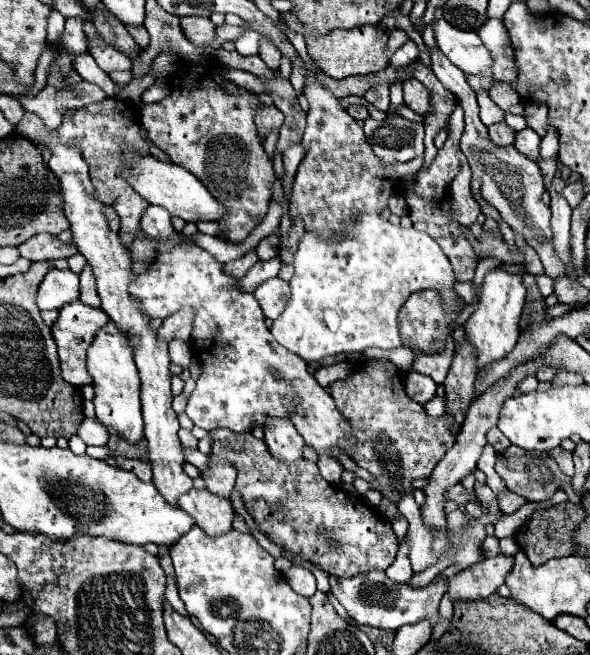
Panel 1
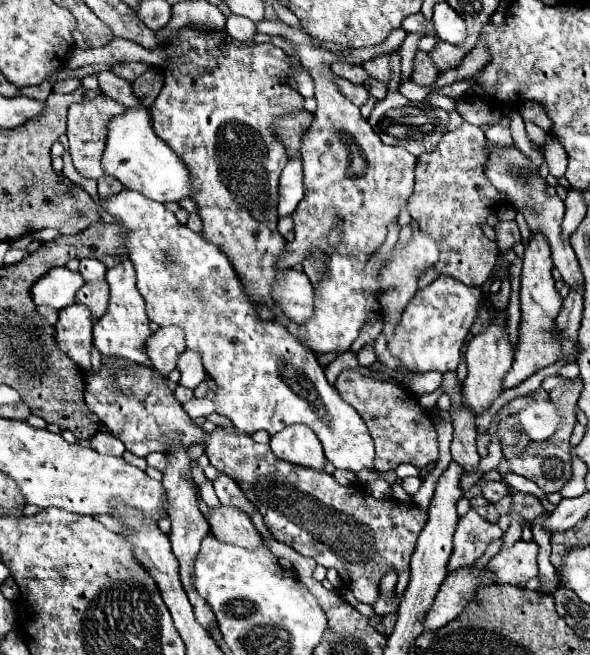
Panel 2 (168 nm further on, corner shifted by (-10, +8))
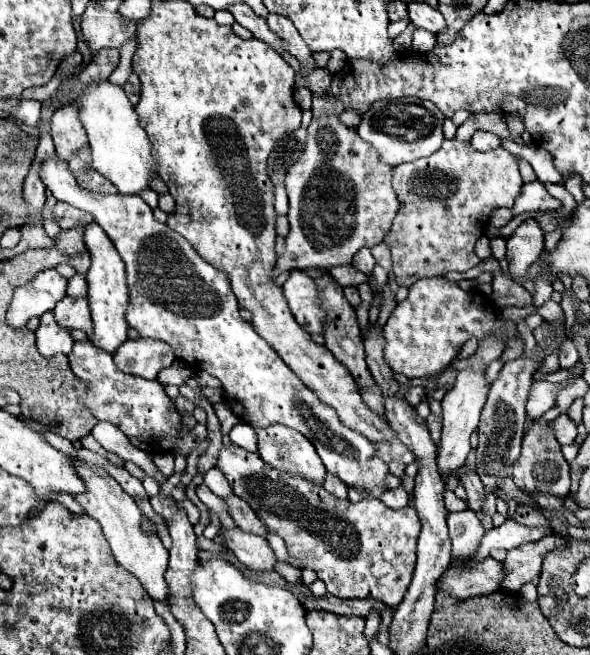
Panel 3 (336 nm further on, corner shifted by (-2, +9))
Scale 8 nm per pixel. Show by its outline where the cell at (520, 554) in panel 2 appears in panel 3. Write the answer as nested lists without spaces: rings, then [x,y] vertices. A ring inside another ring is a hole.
[[[550,535],[536,543],[526,543],[516,549],[510,549],[506,559],[502,561],[502,567],[504,567],[502,589],[520,591],[524,583],[538,579],[542,571],[544,555],[560,545],[562,545],[562,539],[556,535]]]

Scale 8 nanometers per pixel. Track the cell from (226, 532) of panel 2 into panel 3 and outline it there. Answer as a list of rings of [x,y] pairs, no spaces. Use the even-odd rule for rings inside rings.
[[[222,527],[220,531],[222,543],[252,571],[262,571],[262,569],[274,569],[276,555],[270,549],[268,541],[264,537],[246,533],[238,527]]]

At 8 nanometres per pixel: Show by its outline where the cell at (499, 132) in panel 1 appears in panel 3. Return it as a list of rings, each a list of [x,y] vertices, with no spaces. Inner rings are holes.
[[[476,131],[474,137],[470,139],[472,147],[476,151],[490,151],[490,149],[496,149],[500,147],[500,137],[496,137],[494,133],[486,133],[486,131]]]

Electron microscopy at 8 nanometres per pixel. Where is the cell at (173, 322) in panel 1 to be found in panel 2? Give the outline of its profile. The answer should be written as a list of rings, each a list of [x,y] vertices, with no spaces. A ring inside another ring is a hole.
[[[158,328],[144,344],[154,370],[168,376],[176,368],[178,356],[184,352],[184,334],[180,328]]]

